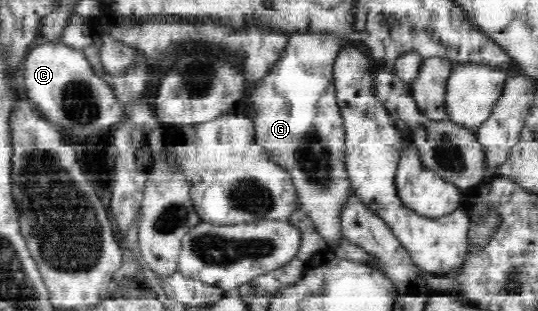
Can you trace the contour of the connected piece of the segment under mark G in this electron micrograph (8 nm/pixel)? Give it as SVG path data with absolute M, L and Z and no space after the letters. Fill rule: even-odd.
M294 32L281 58L274 62L269 74L261 78L263 81L257 83L257 89L251 93L251 101L257 109L257 145L266 150L273 162L289 172L299 194L299 211L304 211L311 218L313 227L325 239L330 250L339 247L343 241L340 209L345 205L346 197L352 193L345 163L345 126L336 100L336 87L331 79L333 66L343 45L337 36L324 32Z

